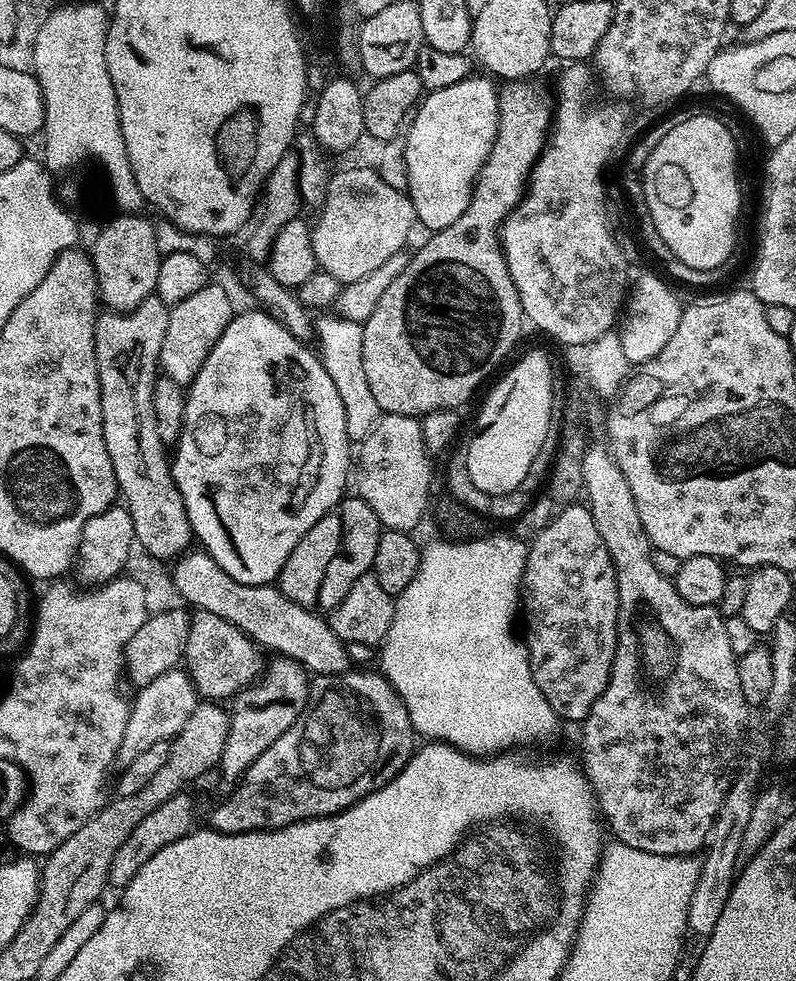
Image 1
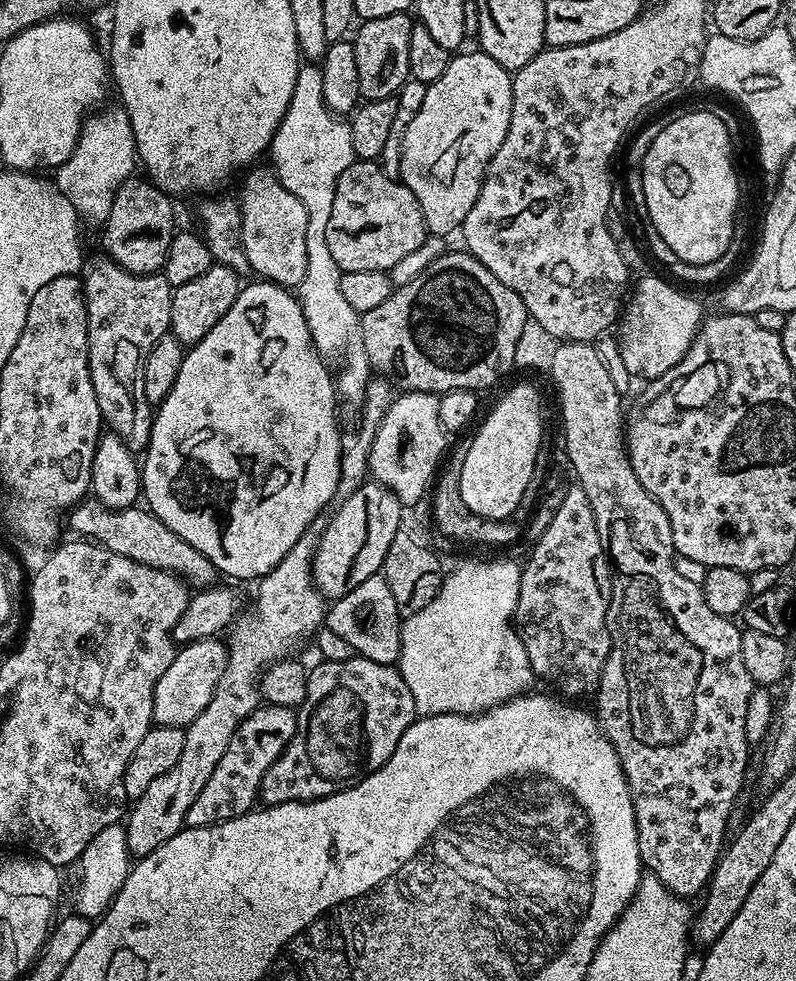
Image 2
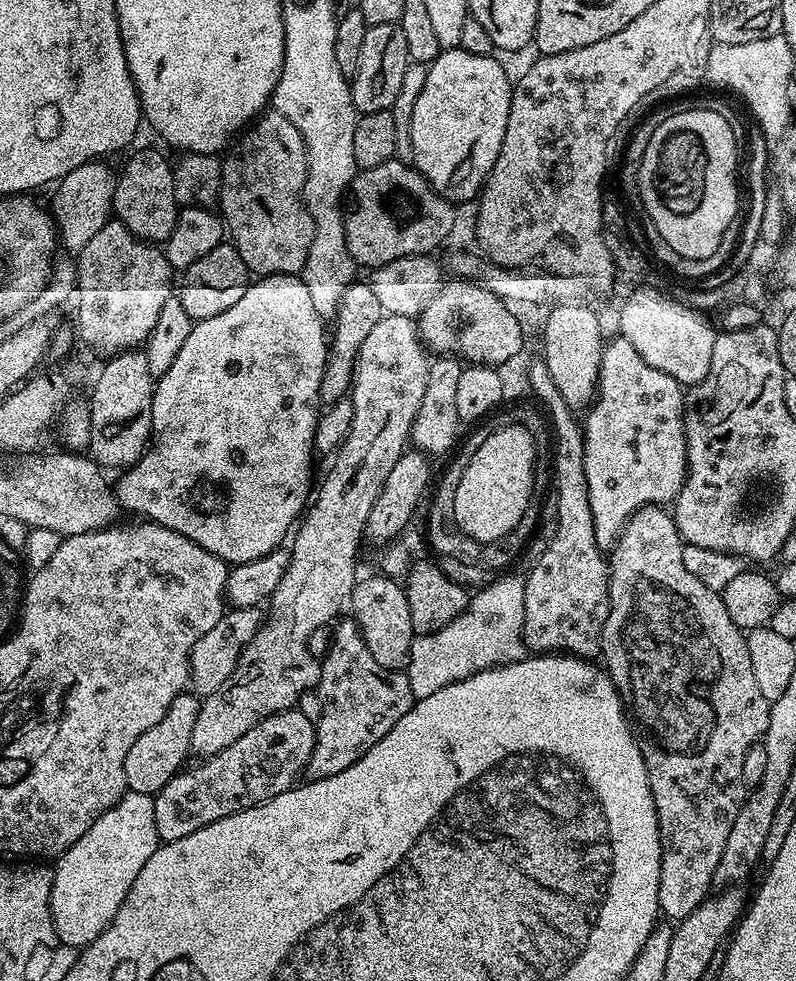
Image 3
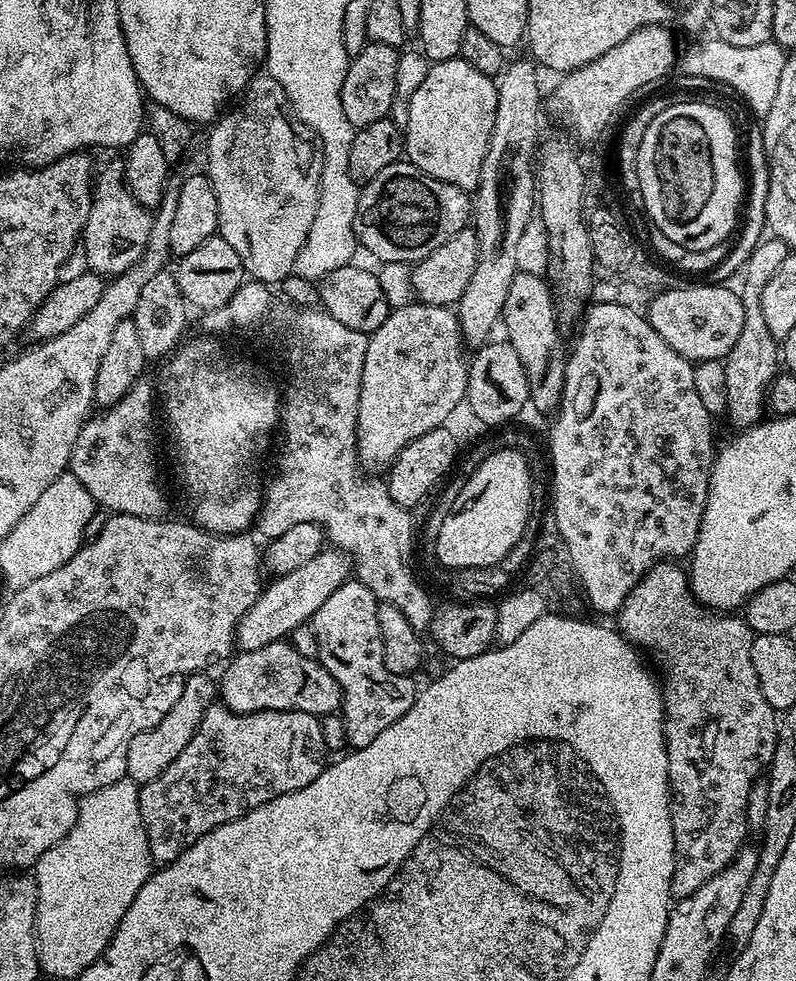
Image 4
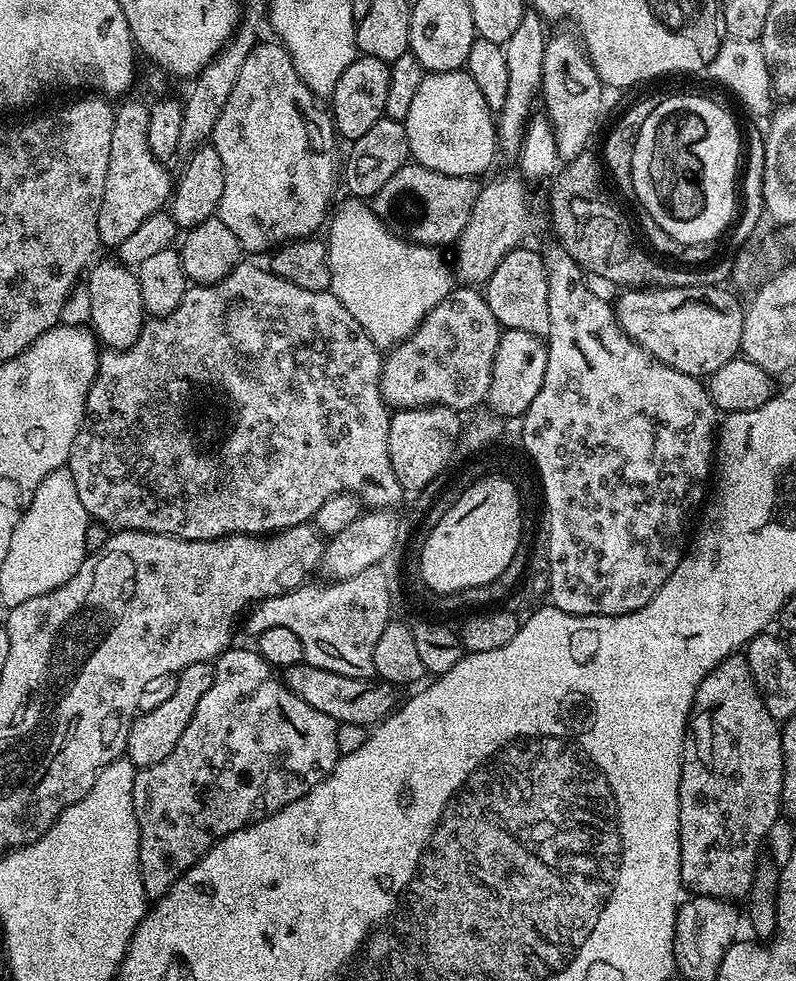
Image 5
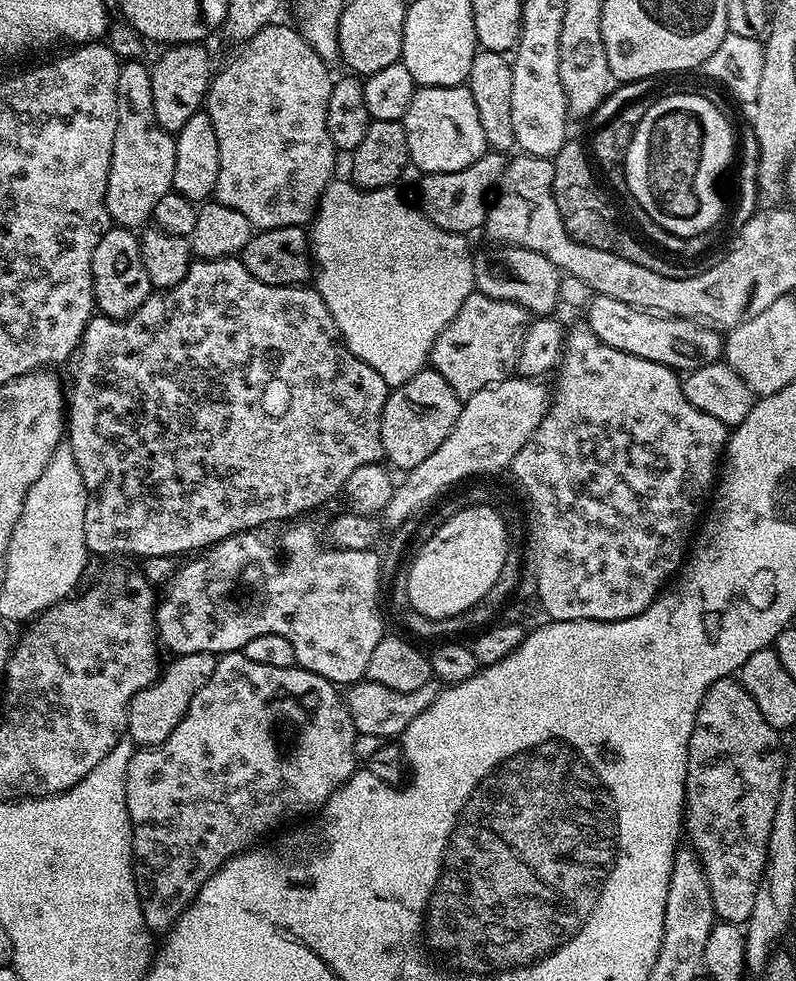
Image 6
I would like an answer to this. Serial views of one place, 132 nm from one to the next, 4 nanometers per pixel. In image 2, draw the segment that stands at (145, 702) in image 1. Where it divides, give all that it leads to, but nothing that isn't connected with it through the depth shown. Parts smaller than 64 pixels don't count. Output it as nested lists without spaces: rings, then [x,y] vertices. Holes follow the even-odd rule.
[[[223,639],[193,640],[177,651],[176,657],[166,666],[166,674],[158,678],[158,686],[154,686],[154,710],[152,719],[156,724],[170,724],[175,728],[184,728],[192,724],[202,710],[206,710],[206,702],[214,694],[218,686],[218,678],[228,665],[228,645]]]

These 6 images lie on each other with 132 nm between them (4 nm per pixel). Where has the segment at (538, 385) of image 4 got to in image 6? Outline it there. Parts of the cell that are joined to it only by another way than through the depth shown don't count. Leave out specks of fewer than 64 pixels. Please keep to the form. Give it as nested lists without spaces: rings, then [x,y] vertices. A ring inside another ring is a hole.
[[[513,244],[492,246],[489,252],[475,253],[476,291],[483,296],[514,302],[522,306],[533,317],[539,318],[555,313],[560,304],[560,269],[542,254],[525,248],[515,248]]]

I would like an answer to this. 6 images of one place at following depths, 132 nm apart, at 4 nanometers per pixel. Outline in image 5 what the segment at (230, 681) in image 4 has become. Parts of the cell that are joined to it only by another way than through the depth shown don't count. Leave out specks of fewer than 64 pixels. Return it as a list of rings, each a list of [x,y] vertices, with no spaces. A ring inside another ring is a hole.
[[[299,663],[285,667],[282,679],[287,688],[302,698],[302,702],[314,706],[314,710],[322,710],[322,714],[334,718],[337,724],[375,726],[392,715],[398,704],[397,689],[391,684],[376,678],[334,674],[330,670],[315,668],[313,664]]]

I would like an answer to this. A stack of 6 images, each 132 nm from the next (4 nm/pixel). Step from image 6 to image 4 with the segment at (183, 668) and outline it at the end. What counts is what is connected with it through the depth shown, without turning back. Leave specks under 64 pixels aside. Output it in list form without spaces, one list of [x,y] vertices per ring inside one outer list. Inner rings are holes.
[[[204,670],[196,672],[182,686],[178,702],[174,702],[174,706],[166,710],[166,718],[162,718],[162,722],[158,722],[150,730],[134,734],[130,750],[126,750],[127,779],[141,786],[149,784],[154,778],[158,778],[158,774],[162,774],[162,770],[166,770],[166,766],[170,766],[170,762],[174,762],[174,758],[178,758],[178,754],[182,754],[182,750],[186,750],[186,742],[194,738],[204,717],[204,711],[218,700],[217,681],[211,680],[208,675],[209,673]]]

